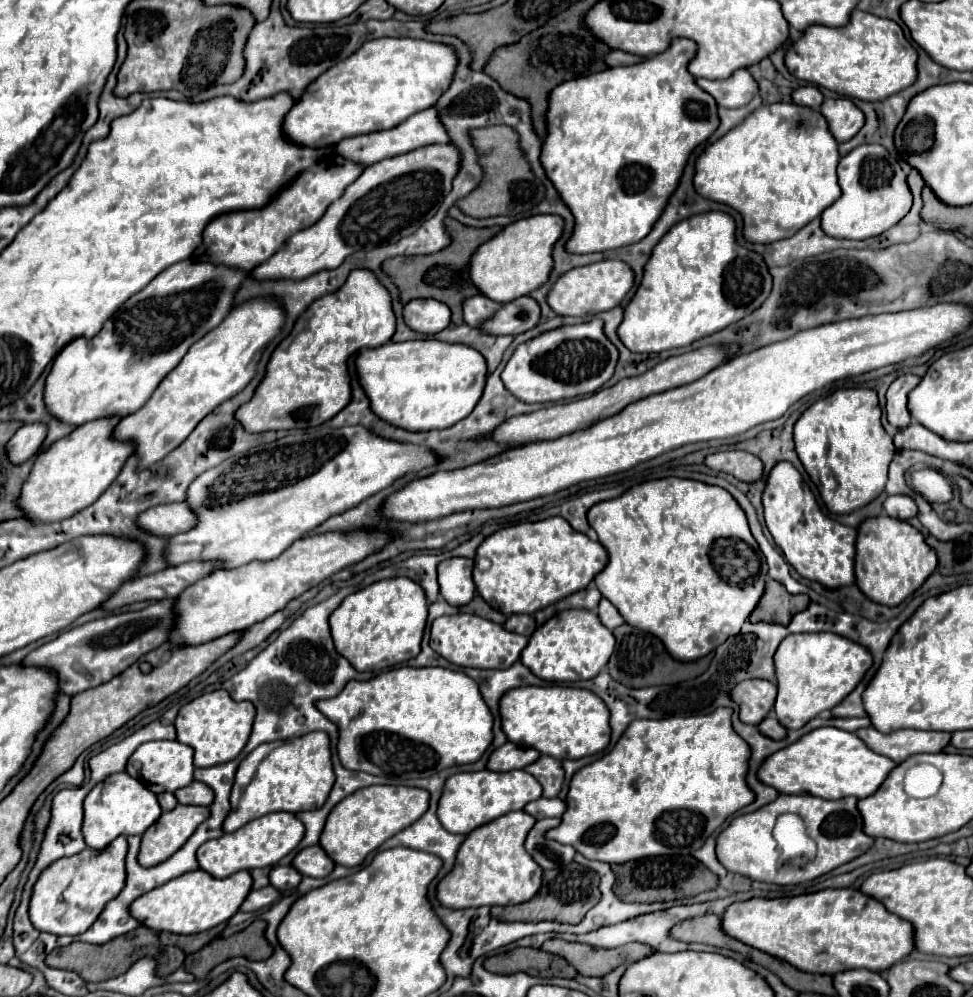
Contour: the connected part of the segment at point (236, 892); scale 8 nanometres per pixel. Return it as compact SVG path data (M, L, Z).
M203 870L185 872L149 892L139 896L131 902L129 914L139 920L143 926L157 930L157 932L173 932L173 934L197 934L209 928L227 922L237 910L239 904L251 890L251 876L249 872L237 872L227 878L213 878Z

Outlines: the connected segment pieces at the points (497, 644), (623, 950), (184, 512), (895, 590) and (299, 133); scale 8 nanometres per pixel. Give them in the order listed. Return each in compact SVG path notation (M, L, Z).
M475 614L441 616L431 626L431 648L451 664L461 668L509 668L519 660L525 644L525 636L507 632L503 626Z
M553 938L553 940L545 940L541 944L541 950L563 956L565 960L569 960L569 964L573 964L573 968L581 976L605 976L619 964L631 964L649 956L649 948L637 942L605 950L605 948L589 948L585 944Z
M185 502L149 508L137 516L137 526L153 536L175 536L193 528L195 516Z
M879 514L863 520L857 526L855 542L855 584L873 602L885 606L897 606L911 596L935 570L937 554L927 546L917 528L905 520L891 520L891 516Z
M377 38L365 42L353 56L341 60L341 64L323 72L317 80L313 80L301 98L291 106L283 120L283 136L297 146L307 148L327 148L335 146L343 138L369 134L373 130L389 130L401 120L413 116L413 112L421 112L431 108L437 102L437 96L449 88L449 80L453 80L453 68L457 58L453 56L451 46L435 44L427 40L413 38Z

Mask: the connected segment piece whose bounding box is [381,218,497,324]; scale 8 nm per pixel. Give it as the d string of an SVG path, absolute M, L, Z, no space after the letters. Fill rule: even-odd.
M453 218L443 220L447 234L451 236L451 244L435 254L427 256L409 256L409 258L389 258L381 264L381 270L393 280L399 290L401 302L409 302L415 298L433 298L451 308L451 322L463 324L461 320L461 300L475 296L477 288L469 280L469 256L475 252L477 244L483 244L491 236L495 236L495 228L469 228L459 224Z

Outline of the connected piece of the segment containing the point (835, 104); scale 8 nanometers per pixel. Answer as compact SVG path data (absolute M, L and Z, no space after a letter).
M827 98L821 104L821 114L827 118L829 130L839 144L851 140L865 122L863 112L849 98Z

